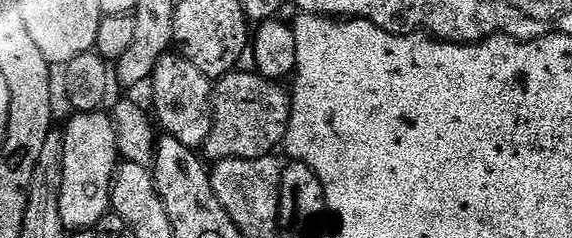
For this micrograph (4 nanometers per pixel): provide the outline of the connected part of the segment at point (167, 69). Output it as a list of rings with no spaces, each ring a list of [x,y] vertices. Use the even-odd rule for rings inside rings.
[[[169,52],[157,64],[149,83],[149,89],[151,89],[151,98],[155,101],[156,115],[154,114],[154,117],[158,125],[181,144],[192,148],[202,147],[207,141],[215,119],[212,79],[205,77],[182,54]]]

